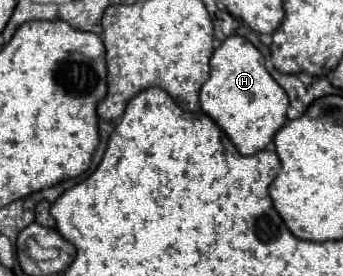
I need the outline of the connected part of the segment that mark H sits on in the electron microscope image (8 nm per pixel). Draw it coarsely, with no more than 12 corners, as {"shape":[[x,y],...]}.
{"shape":[[228,36],[200,106],[248,156],[290,104],[264,56]]}

